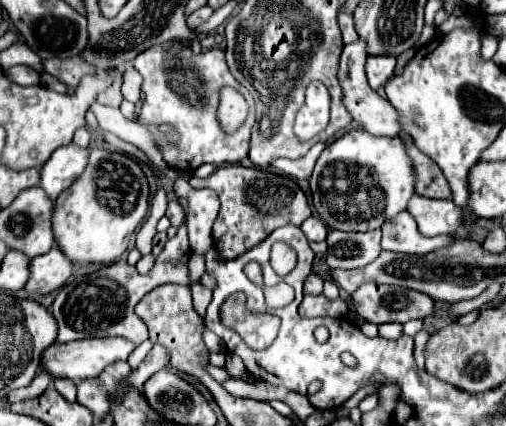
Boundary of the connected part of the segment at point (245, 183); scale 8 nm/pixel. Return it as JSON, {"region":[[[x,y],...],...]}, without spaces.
{"region":[[[242,165],[218,167],[206,179],[192,177],[190,185],[196,189],[200,187],[214,189],[220,197],[222,207],[214,221],[212,237],[222,259],[238,257],[244,251],[252,249],[256,243],[260,243],[264,237],[268,237],[268,233],[272,233],[274,229],[284,225],[300,225],[304,219],[312,215],[308,199],[304,191],[296,185],[296,181],[262,169]]]}

